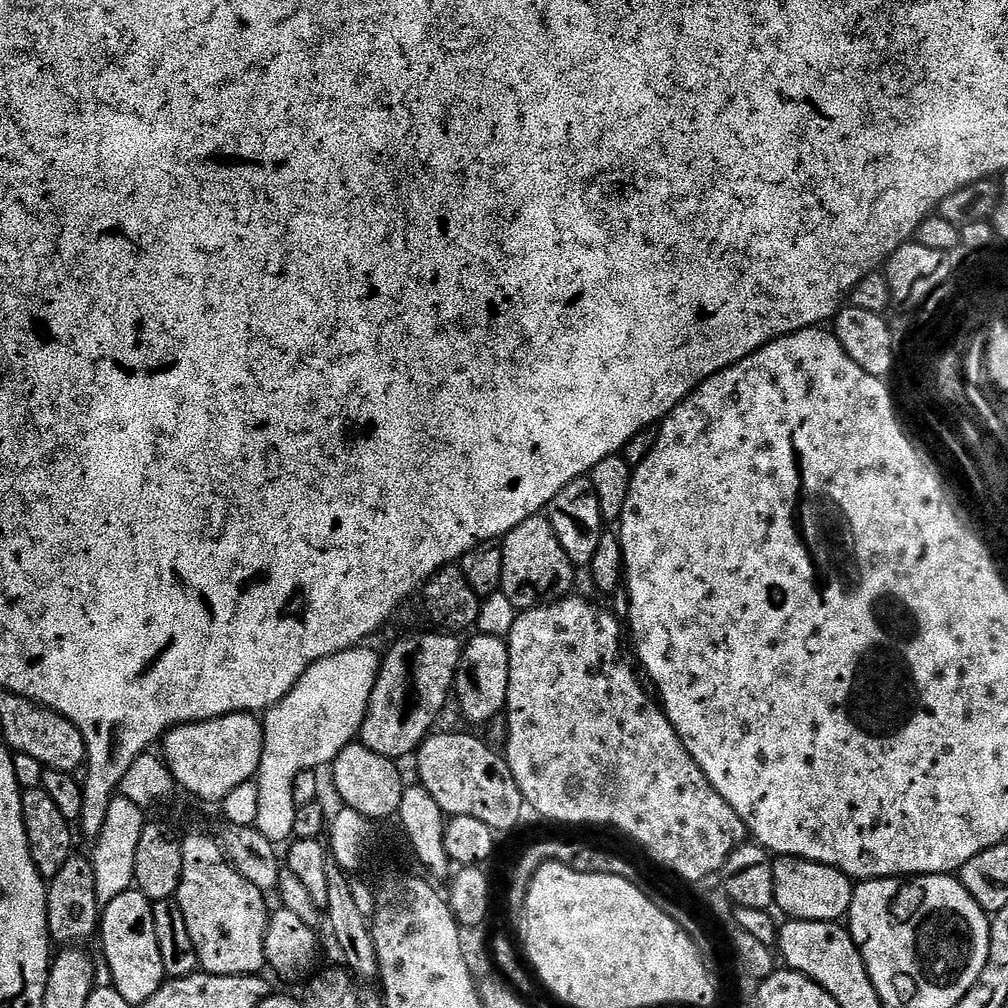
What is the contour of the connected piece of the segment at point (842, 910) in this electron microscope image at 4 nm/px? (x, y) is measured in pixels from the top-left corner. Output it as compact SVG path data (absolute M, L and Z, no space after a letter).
M780 858L775 862L777 864L773 863L771 870L777 909L789 912L788 916L797 920L839 921L847 917L848 908L852 905L854 884L843 872L799 858Z

